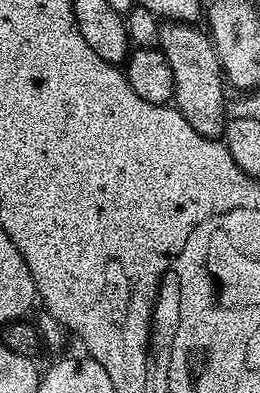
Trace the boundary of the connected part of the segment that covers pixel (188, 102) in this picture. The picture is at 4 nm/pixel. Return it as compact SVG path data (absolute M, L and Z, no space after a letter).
M165 21L161 23L159 49L165 55L173 74L173 97L177 111L187 117L187 123L203 137L221 139L225 133L227 116L227 80L221 69L221 58L213 40L200 26L192 23Z

